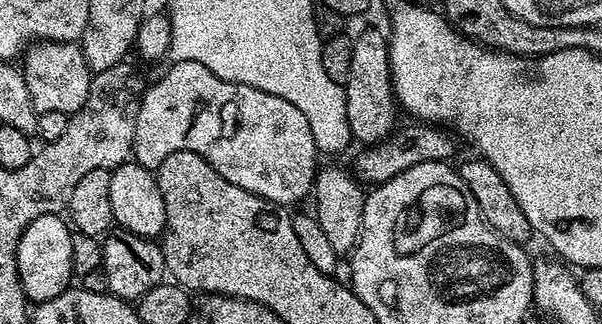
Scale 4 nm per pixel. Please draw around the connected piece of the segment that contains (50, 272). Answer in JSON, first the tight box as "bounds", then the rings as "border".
{"bounds":[18,214,73,304],"border":[[[49,214],[40,216],[40,220],[32,220],[32,224],[24,228],[24,236],[20,236],[18,245],[18,275],[27,299],[37,304],[52,300],[52,296],[60,296],[71,285],[73,274],[72,230],[67,219]]]}

